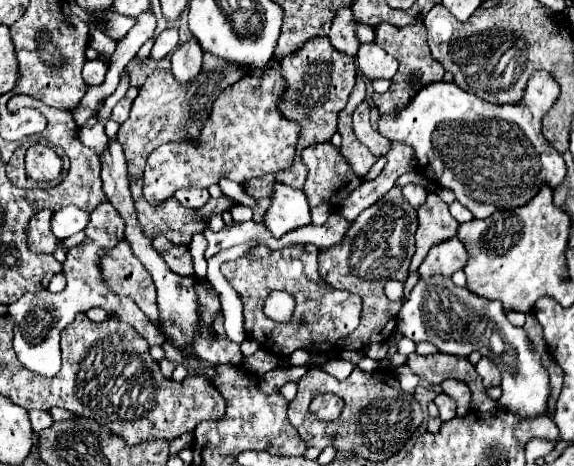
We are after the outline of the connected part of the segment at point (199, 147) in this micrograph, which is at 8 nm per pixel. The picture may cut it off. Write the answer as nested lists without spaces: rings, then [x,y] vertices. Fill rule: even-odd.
[[[276,67],[264,73],[264,77],[246,75],[224,89],[214,101],[212,113],[196,141],[196,147],[188,143],[166,143],[150,153],[144,171],[144,197],[148,203],[164,203],[182,187],[208,189],[222,177],[236,183],[248,183],[254,177],[288,169],[296,155],[300,125],[278,111],[284,91],[286,81]]]

